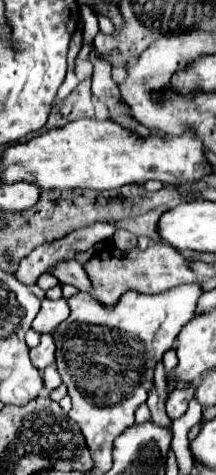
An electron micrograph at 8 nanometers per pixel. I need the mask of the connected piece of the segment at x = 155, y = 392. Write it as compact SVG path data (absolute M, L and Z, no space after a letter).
M158 363L158 369L154 371L154 387L150 391L150 397L146 401L148 409L150 409L150 415L154 419L156 425L162 425L162 427L170 427L172 421L168 419L166 411L164 411L164 401L166 401L166 389L168 389L168 383L166 383L166 375L164 375L164 367L162 363Z

